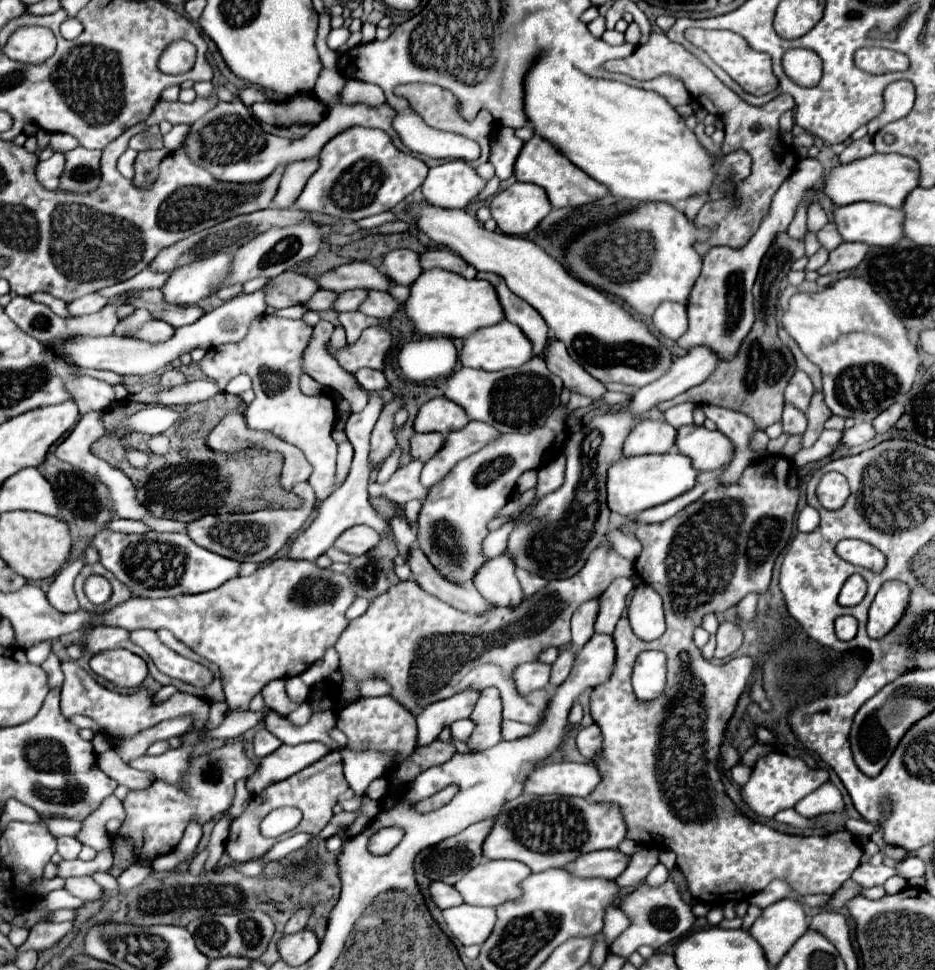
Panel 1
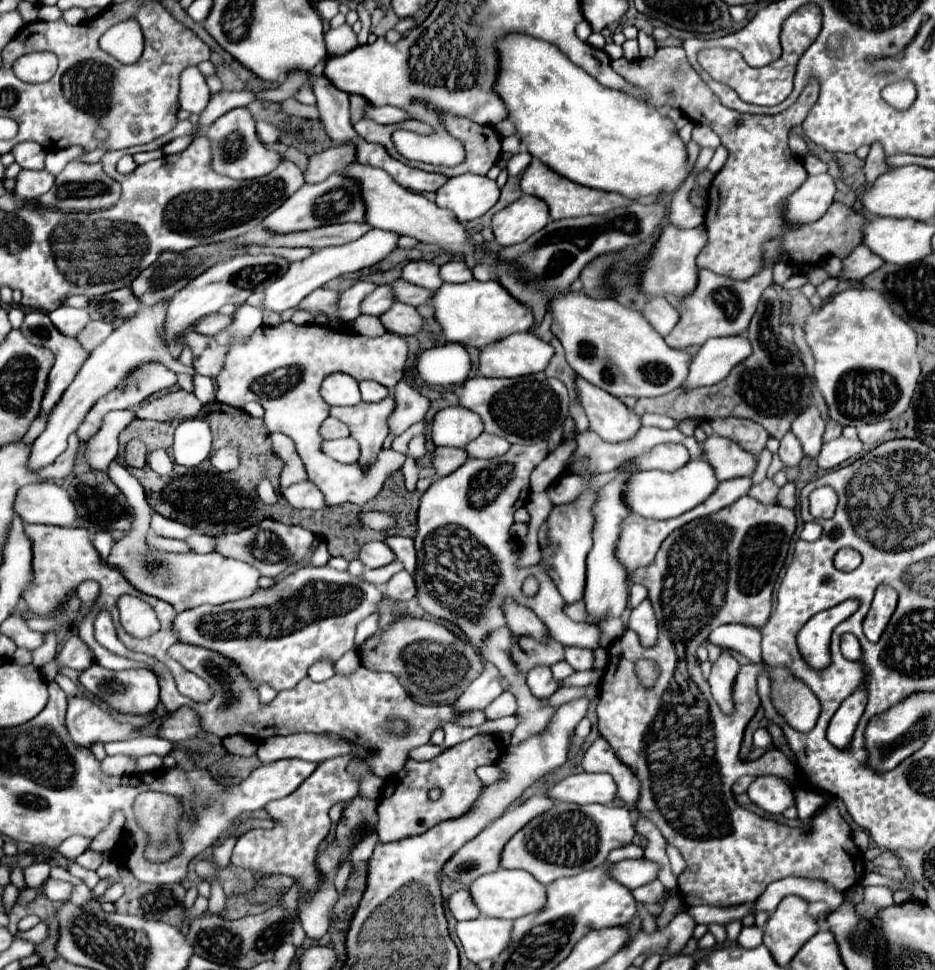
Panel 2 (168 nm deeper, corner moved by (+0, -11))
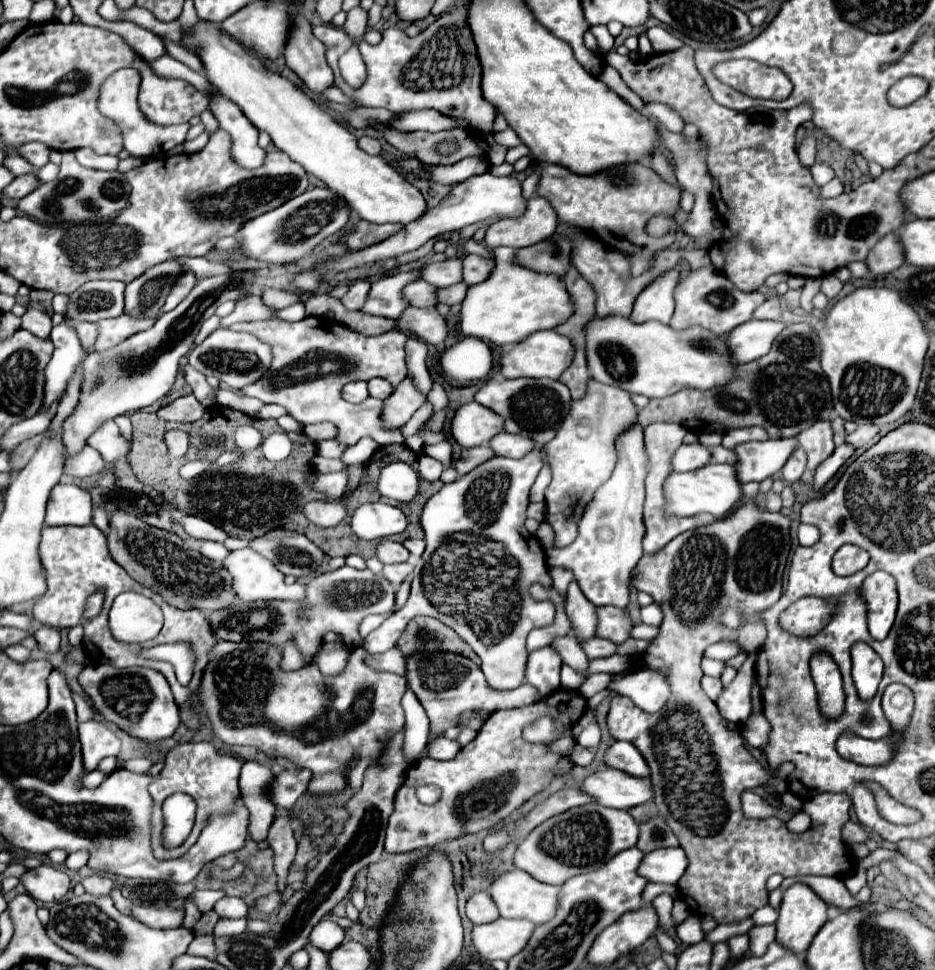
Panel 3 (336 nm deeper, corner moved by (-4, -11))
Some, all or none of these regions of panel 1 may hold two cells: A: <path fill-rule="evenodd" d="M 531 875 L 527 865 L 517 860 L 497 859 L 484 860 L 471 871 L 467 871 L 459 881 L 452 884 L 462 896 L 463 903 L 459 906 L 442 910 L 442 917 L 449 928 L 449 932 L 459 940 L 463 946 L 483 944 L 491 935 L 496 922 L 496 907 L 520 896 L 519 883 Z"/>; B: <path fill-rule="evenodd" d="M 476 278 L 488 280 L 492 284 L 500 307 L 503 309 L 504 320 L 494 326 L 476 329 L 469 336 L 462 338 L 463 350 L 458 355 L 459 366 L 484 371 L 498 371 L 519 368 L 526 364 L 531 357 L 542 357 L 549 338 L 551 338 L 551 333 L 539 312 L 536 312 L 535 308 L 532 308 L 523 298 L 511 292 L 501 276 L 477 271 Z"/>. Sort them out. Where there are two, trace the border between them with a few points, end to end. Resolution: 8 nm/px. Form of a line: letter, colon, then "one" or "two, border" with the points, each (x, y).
A: two, border (463, 903), (479, 906), (495, 907)
B: two, border (504, 319), (511, 321), (520, 329), (531, 345), (532, 356)

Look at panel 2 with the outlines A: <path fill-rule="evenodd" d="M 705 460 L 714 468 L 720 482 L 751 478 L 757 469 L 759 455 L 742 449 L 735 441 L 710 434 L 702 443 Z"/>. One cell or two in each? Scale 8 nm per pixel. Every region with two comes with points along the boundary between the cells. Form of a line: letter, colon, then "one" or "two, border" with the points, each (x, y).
A: one

